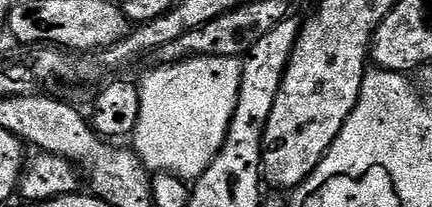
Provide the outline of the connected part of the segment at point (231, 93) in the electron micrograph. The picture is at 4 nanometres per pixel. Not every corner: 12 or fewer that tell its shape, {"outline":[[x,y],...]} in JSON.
{"outline":[[187,57],[140,81],[132,148],[196,179],[226,141],[242,61]]}

